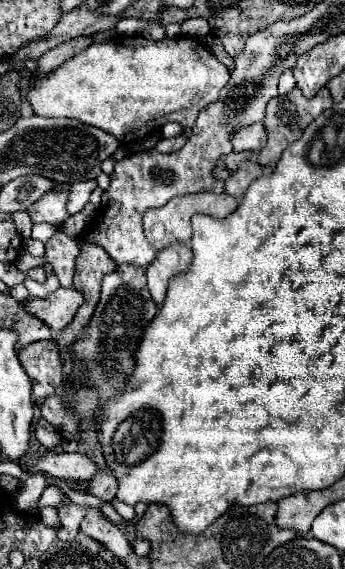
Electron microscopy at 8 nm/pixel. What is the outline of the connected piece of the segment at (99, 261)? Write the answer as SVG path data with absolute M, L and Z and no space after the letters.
M85 240L81 244L81 254L77 256L77 262L75 262L75 280L73 280L73 286L77 290L83 290L85 302L77 310L77 316L73 318L69 328L65 328L65 332L59 334L59 350L61 350L61 358L65 362L63 364L65 384L69 384L69 344L73 340L77 340L77 336L81 336L81 330L89 322L89 318L99 302L101 280L103 280L103 276L107 276L111 272L117 272L117 264L111 260L111 256L105 252L105 248L91 240Z

